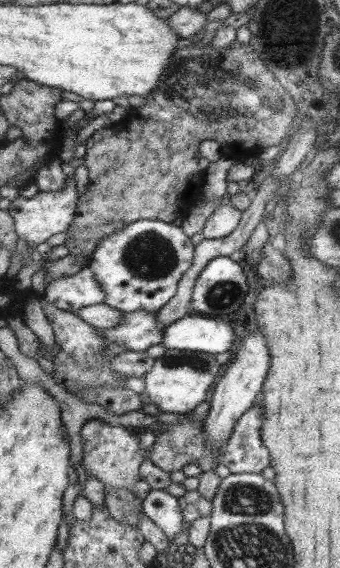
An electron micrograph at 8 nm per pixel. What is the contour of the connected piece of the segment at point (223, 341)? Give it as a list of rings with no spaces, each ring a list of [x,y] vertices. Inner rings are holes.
[[[191,314],[165,328],[162,345],[167,351],[197,351],[215,355],[231,352],[234,336],[227,318]]]

